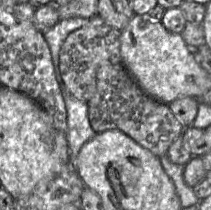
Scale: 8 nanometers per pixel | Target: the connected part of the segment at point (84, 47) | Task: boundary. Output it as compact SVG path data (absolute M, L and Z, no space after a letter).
M94 16L88 23L70 33L59 53L59 68L68 92L80 101L86 101L96 90L96 71L102 63L121 64L121 31L108 25L101 17Z

